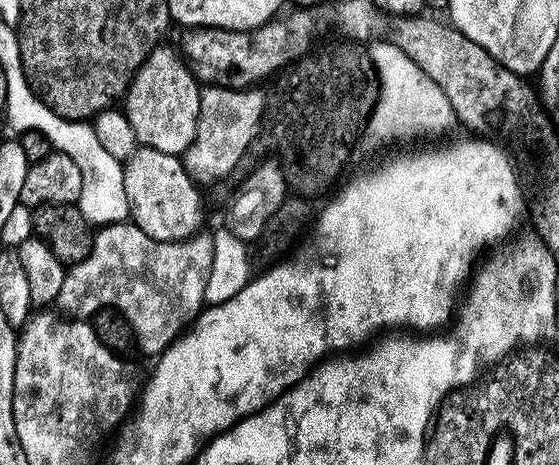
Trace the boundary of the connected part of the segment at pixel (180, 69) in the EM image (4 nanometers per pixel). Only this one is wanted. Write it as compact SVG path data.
M168 45L153 50L149 60L133 79L123 110L142 148L181 157L197 137L203 87L194 75L193 68L178 52L177 55Z

